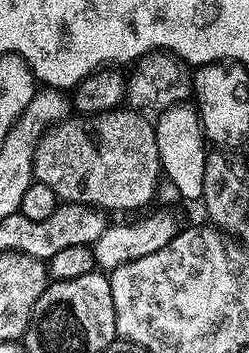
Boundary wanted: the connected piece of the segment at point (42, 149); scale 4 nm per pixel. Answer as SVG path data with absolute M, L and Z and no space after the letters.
M116 108L104 114L72 116L51 127L37 144L34 181L49 184L63 202L83 202L87 206L98 206L104 212L141 209L154 194L156 196L161 182L157 136L152 119L147 118L150 117L146 113L134 108Z

